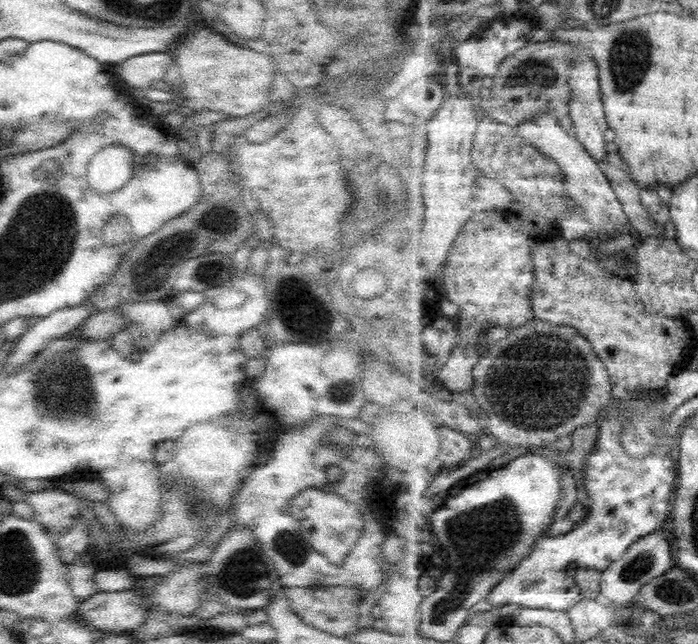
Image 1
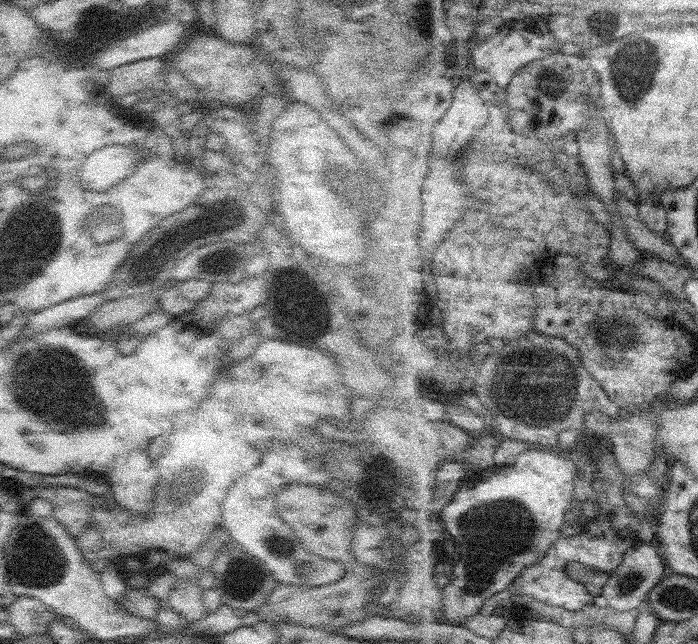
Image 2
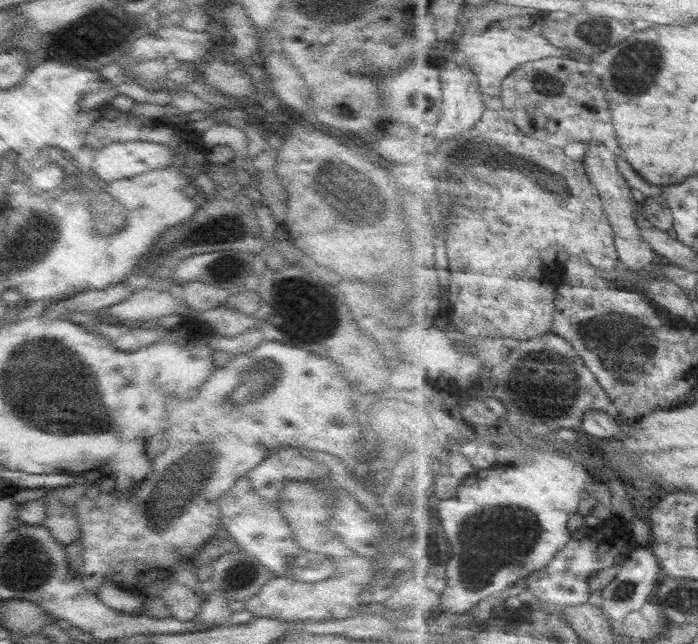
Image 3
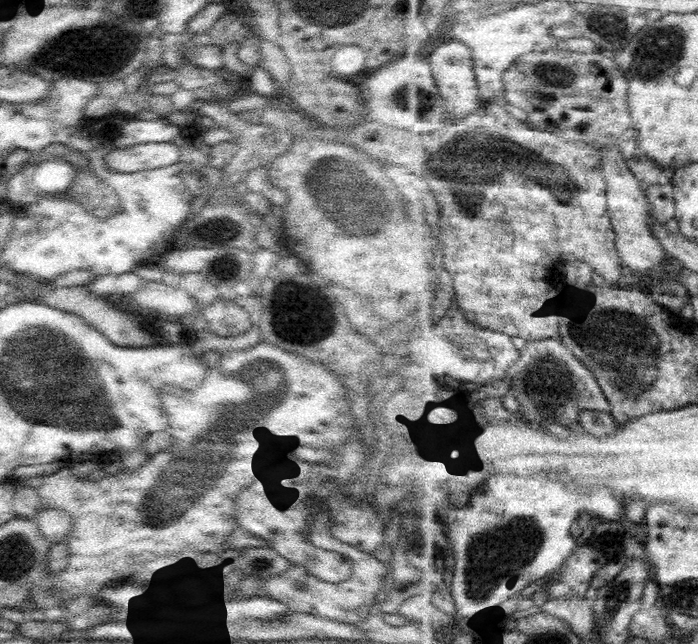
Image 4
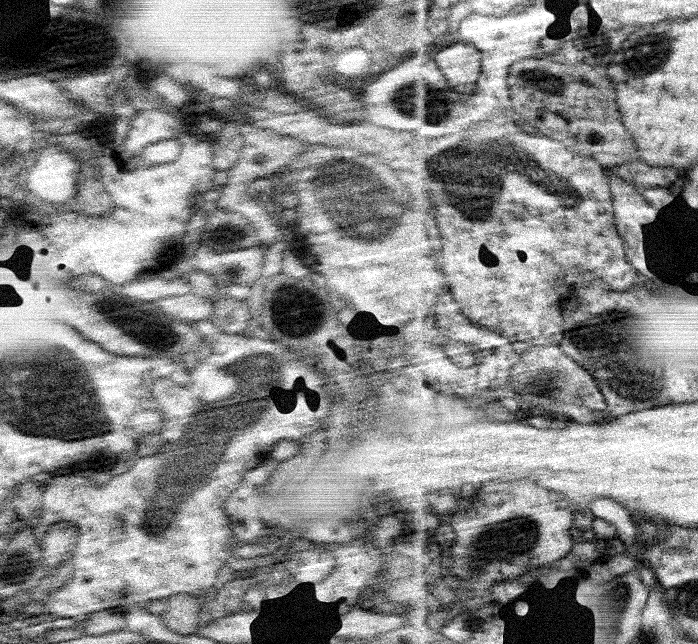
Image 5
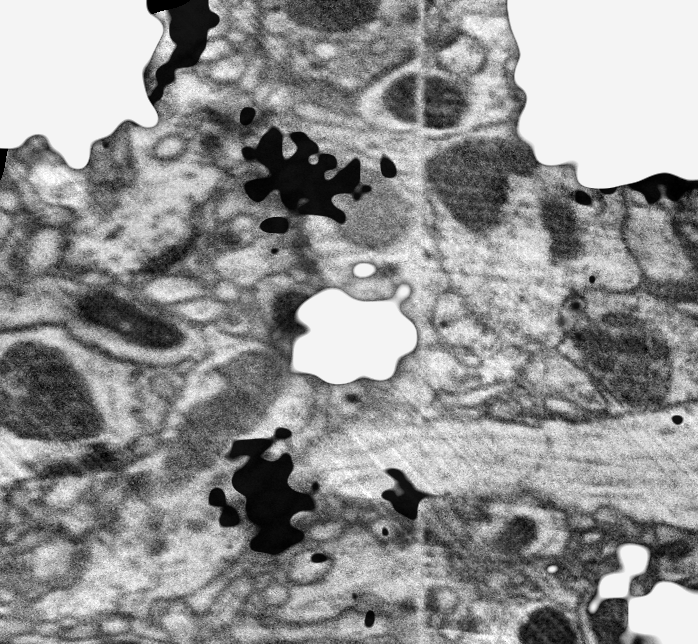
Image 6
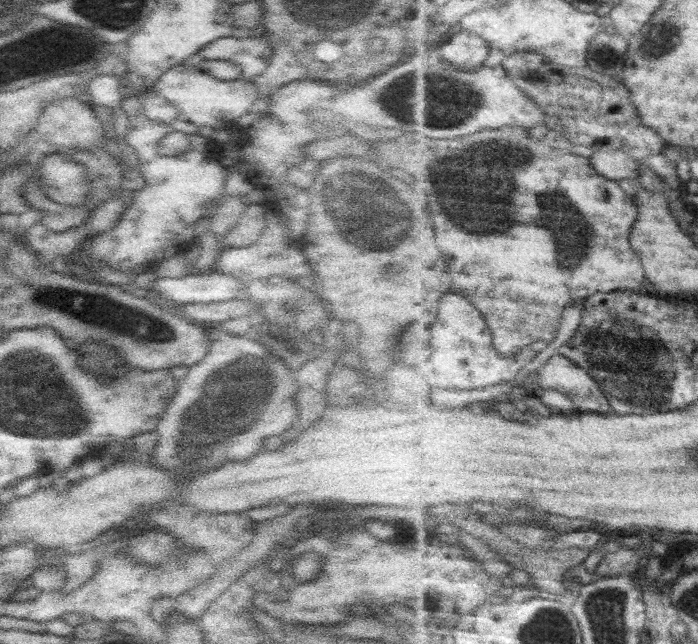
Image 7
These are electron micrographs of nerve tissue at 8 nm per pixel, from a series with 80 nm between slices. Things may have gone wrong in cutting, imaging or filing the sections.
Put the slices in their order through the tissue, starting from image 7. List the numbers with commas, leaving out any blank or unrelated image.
7, 6, 5, 4, 3, 2, 1

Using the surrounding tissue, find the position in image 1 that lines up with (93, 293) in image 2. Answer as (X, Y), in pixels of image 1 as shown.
(101, 296)

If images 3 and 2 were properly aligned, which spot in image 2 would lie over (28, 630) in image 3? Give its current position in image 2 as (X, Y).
(37, 625)

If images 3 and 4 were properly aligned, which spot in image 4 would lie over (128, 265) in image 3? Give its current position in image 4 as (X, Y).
(124, 257)

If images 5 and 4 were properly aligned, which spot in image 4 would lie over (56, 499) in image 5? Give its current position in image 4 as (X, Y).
(51, 490)

